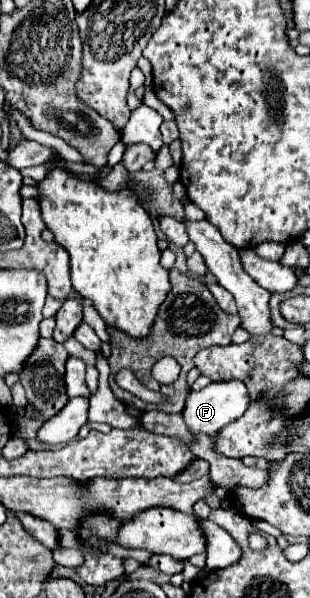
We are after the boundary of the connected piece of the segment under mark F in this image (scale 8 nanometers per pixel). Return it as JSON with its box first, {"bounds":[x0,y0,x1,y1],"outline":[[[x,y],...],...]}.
{"bounds":[181,380,249,436],"outline":[[[231,380],[231,382],[211,382],[209,386],[205,386],[199,392],[189,392],[181,414],[183,414],[183,420],[191,434],[215,436],[221,428],[225,428],[227,424],[231,424],[239,416],[243,416],[247,408],[249,408],[249,394],[247,394],[245,384],[239,380]]]}

